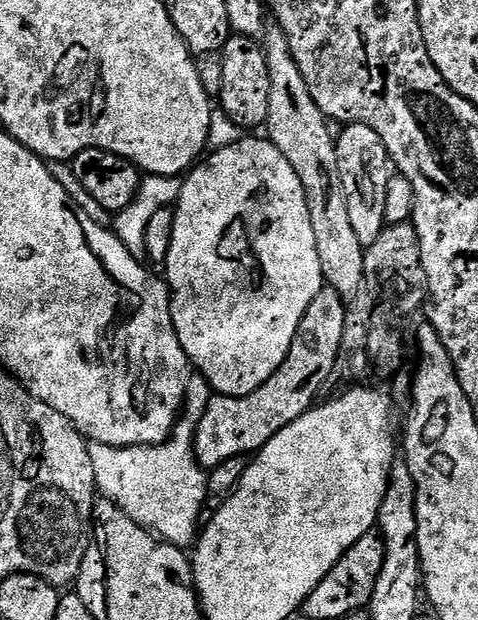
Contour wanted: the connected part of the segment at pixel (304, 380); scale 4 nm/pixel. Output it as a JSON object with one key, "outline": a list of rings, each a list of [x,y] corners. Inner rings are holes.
{"outline":[[[325,285],[319,296],[311,300],[307,312],[303,312],[303,320],[299,320],[295,340],[271,380],[242,398],[226,394],[210,397],[205,415],[198,421],[197,439],[193,445],[202,467],[218,466],[223,464],[223,460],[231,460],[240,454],[256,454],[279,431],[287,428],[287,424],[299,420],[299,416],[313,409],[318,401],[317,393],[326,389],[331,368],[335,368],[335,360],[341,354],[339,344],[343,344],[346,309],[346,299],[335,292],[335,288]]]}

